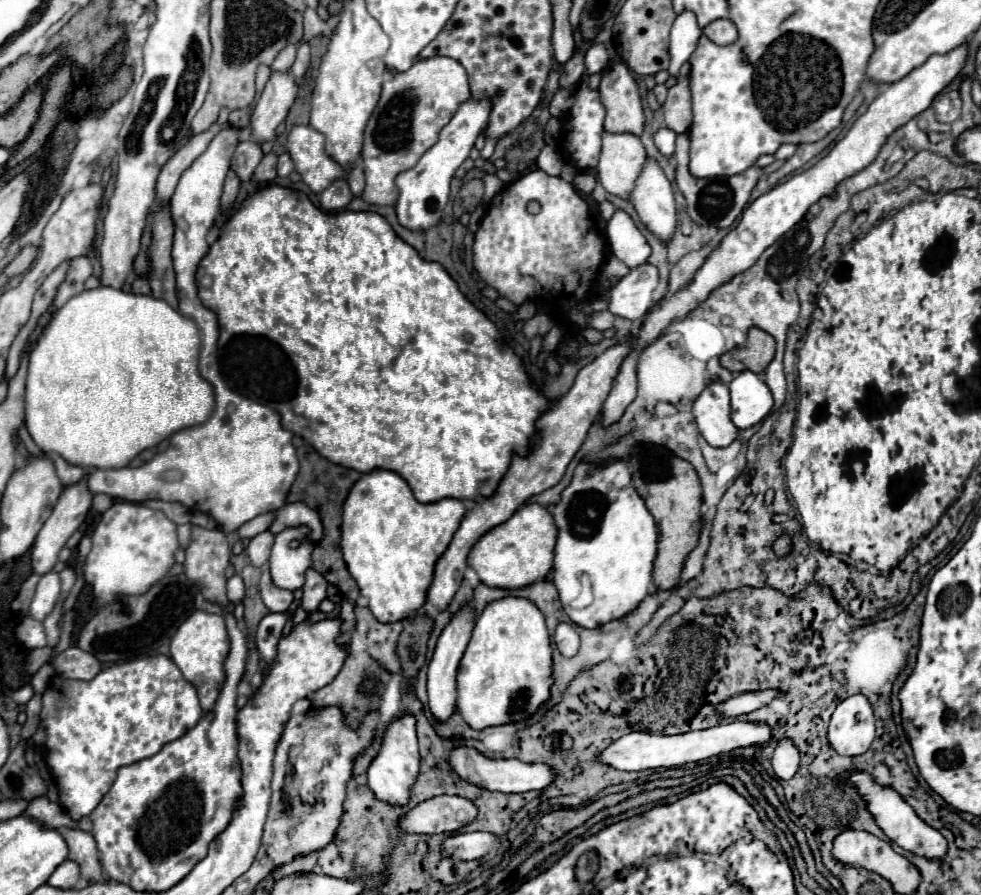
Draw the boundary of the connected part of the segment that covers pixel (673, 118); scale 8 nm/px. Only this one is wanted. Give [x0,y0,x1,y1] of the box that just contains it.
[662,78,692,134]

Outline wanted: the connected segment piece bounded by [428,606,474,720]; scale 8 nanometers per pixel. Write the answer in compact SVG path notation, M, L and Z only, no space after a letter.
M470 606L462 608L458 614L452 616L450 624L444 628L442 636L438 638L432 662L428 666L428 700L430 700L430 710L438 720L446 720L456 706L456 672L458 672L458 664L460 658L466 650L466 644L470 640L470 632L474 626L474 610Z

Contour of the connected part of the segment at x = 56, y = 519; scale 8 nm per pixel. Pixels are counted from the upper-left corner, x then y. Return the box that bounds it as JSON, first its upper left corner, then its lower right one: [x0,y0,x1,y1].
[30,476,92,574]

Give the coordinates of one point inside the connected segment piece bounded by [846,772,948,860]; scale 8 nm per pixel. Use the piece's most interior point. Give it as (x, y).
(894, 816)

